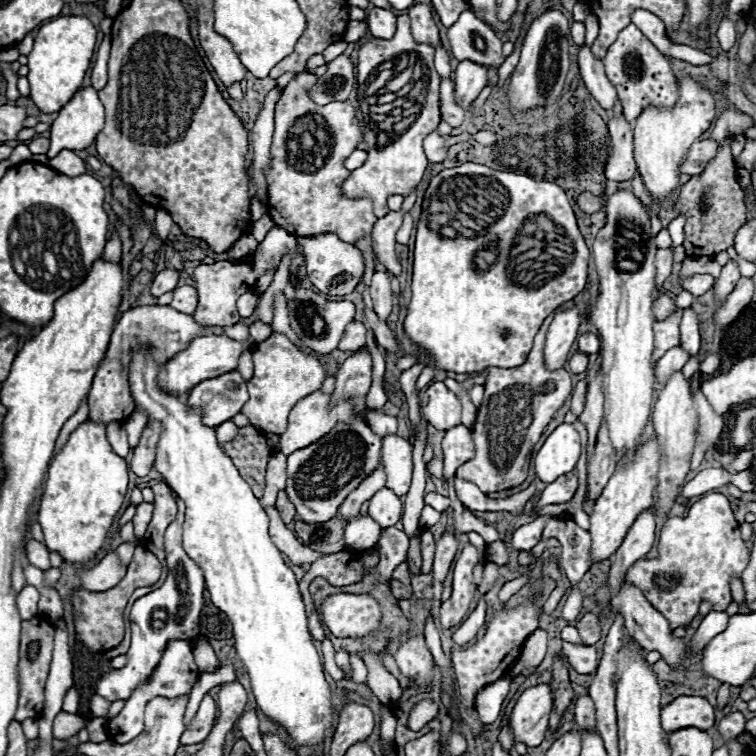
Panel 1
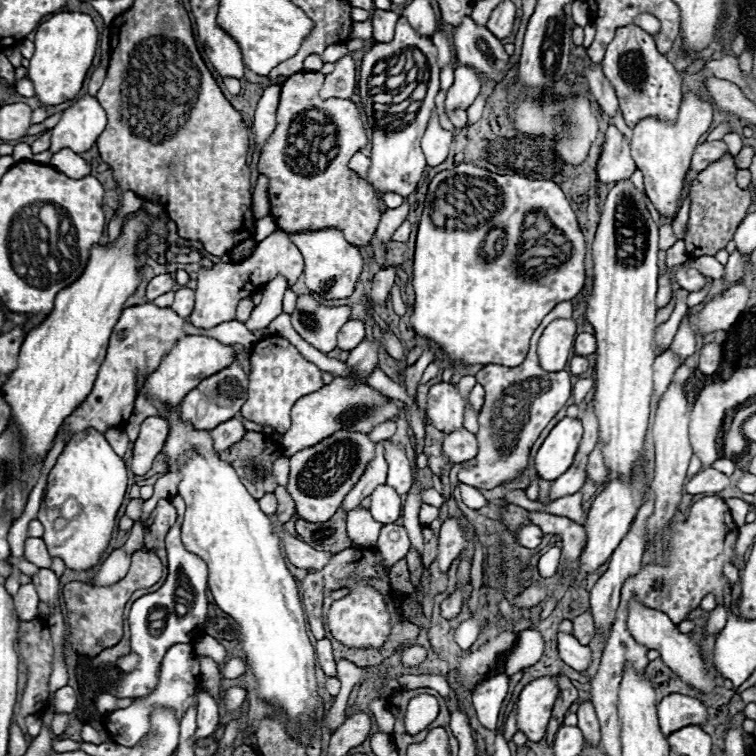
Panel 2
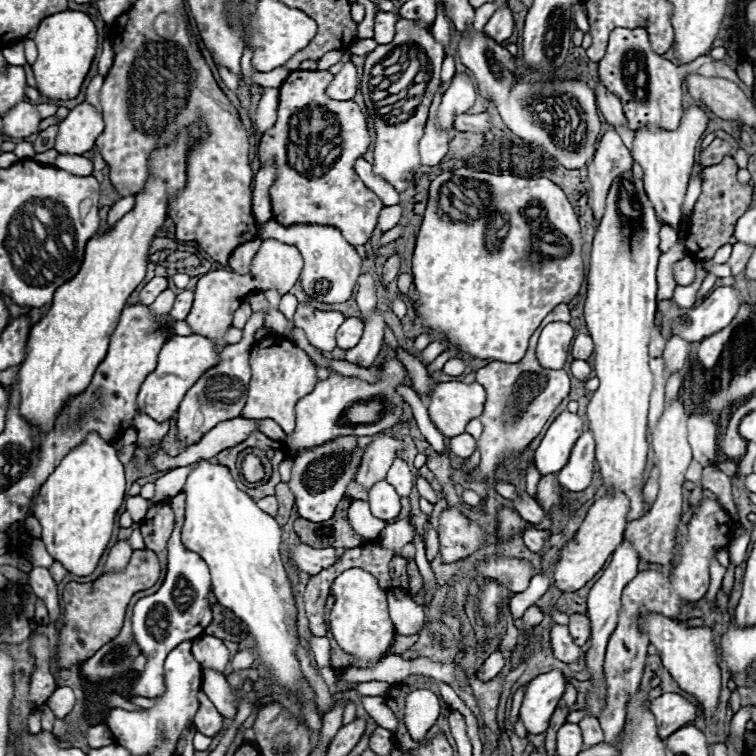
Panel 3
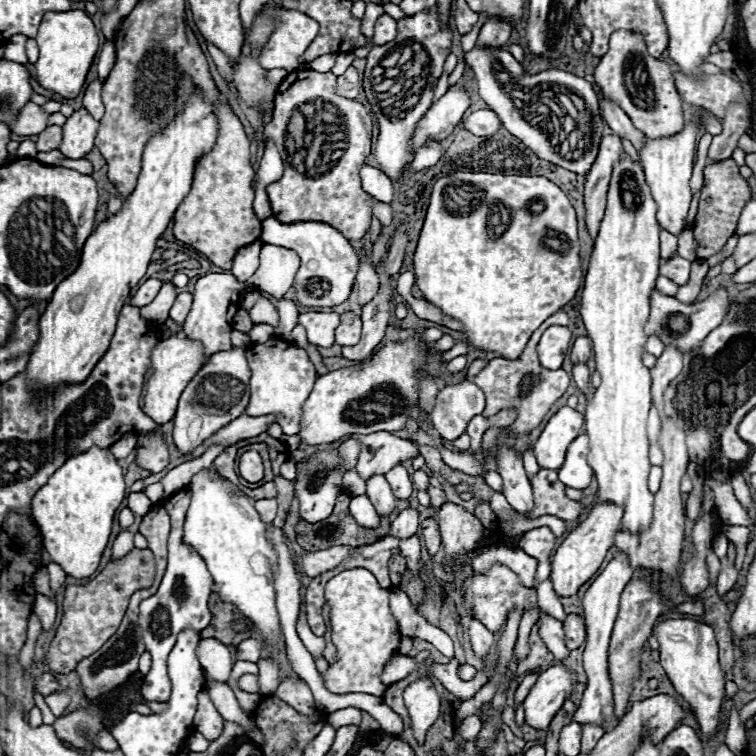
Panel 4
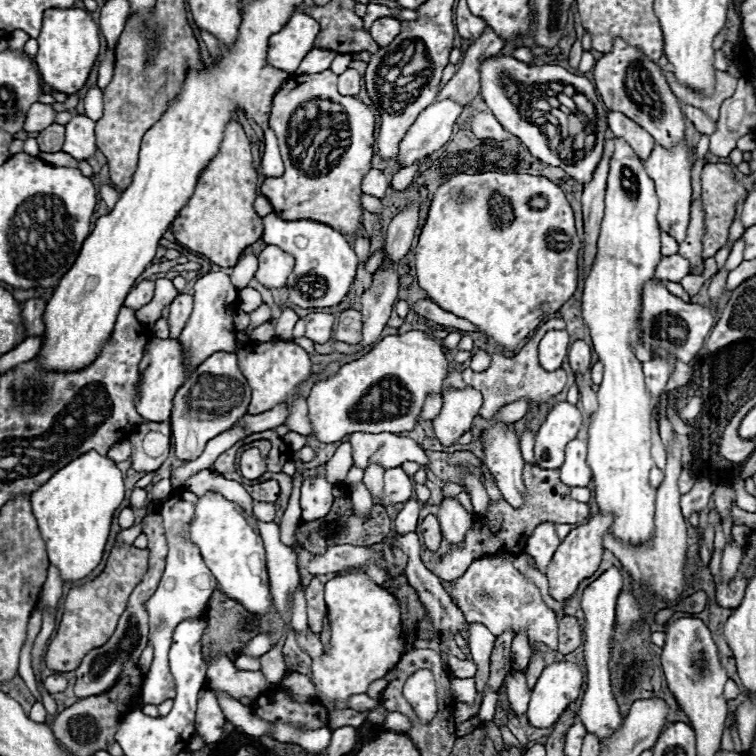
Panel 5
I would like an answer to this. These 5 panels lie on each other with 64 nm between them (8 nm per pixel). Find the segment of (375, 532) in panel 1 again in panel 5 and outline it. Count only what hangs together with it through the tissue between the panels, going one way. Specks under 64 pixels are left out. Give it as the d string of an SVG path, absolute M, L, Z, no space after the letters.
M358 484L358 486L350 492L350 496L352 496L354 514L356 514L358 518L370 518L370 512L372 512L374 502L372 502L370 492L364 488L364 484Z

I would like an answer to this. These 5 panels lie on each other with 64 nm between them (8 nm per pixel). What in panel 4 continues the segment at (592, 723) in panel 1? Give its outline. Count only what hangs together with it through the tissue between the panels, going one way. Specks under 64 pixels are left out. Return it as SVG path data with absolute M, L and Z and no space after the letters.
M582 724L582 752L588 754L602 736L604 736L604 728L596 724Z

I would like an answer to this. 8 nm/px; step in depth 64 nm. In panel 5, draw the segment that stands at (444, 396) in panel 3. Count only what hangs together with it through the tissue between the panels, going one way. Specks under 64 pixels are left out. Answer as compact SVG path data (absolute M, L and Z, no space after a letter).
M452 388L442 392L442 410L432 420L434 432L442 434L442 444L450 446L468 432L472 420L478 416L482 408L482 394L476 388Z

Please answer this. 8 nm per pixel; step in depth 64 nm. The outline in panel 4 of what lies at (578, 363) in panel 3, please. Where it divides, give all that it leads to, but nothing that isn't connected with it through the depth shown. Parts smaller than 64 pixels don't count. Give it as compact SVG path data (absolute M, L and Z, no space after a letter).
M574 364L572 378L574 378L574 382L578 384L578 388L582 388L584 392L590 390L590 370L588 370L586 364Z

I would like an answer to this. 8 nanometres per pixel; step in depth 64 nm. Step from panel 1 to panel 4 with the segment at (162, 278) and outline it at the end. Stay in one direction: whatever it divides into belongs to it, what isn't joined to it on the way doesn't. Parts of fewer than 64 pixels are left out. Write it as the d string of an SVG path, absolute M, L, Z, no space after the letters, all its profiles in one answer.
M150 278L150 280L146 280L146 282L136 290L136 294L134 294L134 298L130 300L130 304L132 304L132 306L138 306L138 308L150 304L150 302L156 298L156 294L160 292L162 284L164 284L164 282L158 280L158 278Z

